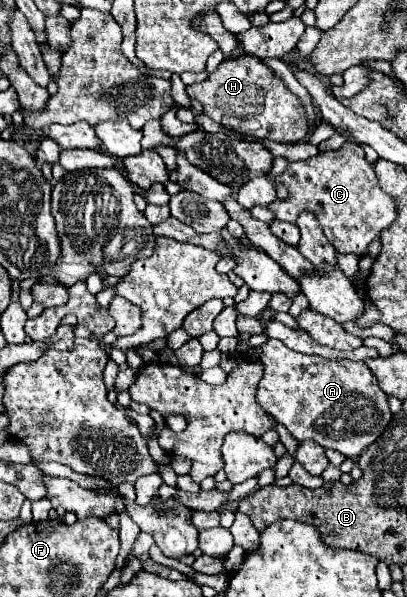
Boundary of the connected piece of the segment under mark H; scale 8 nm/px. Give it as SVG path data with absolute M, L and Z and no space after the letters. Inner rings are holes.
M247 54L223 60L207 80L187 86L187 96L199 100L207 116L217 124L243 134L269 138L281 144L295 144L307 136L307 122L297 96L289 92L261 60Z

